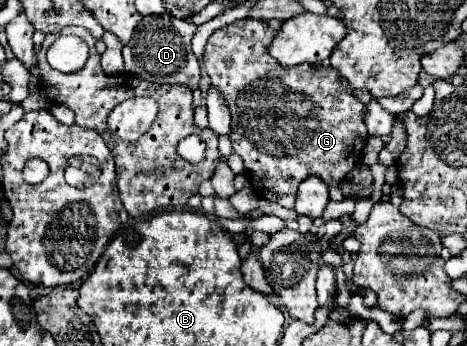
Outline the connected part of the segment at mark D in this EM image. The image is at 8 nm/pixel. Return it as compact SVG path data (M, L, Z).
M143 17L137 25L131 45L123 47L125 71L155 83L183 83L189 89L199 85L199 61L191 51L191 37L197 27L177 17Z

